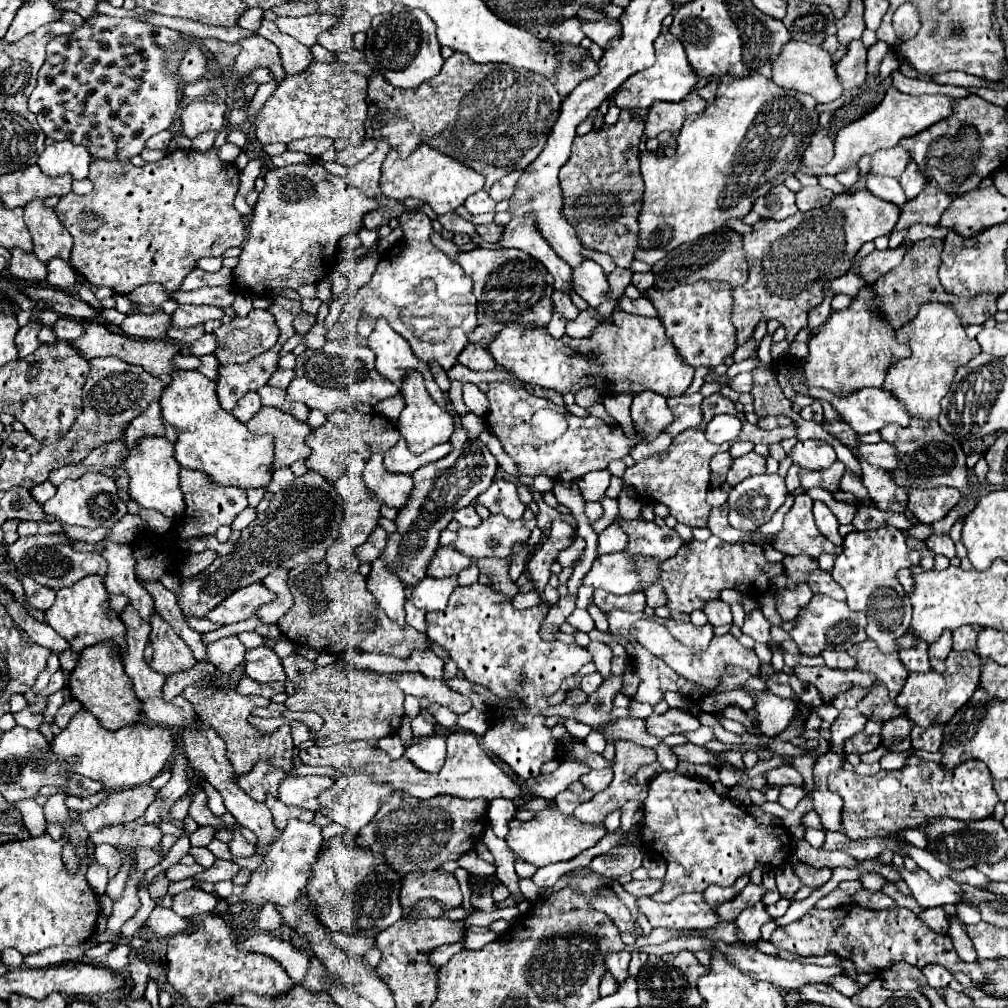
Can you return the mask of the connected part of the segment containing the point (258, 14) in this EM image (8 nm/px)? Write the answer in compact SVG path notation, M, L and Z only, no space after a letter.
M260 8L248 9L238 21L238 25L244 29L258 31L261 21L264 18L264 11Z

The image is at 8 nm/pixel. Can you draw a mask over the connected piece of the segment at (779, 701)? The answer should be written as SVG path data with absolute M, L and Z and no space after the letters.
M768 690L766 692L752 692L752 694L756 698L754 710L758 712L756 722L762 730L762 734L768 738L778 736L788 726L790 718L794 718L796 702L772 696Z

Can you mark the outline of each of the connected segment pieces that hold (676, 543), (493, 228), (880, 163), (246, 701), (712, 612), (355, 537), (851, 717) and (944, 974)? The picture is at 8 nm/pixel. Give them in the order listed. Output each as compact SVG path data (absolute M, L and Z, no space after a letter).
M618 520L620 528L628 534L628 548L626 552L632 556L648 556L656 558L658 562L666 562L672 558L678 548L682 546L682 538L676 534L676 530L664 526L656 526L654 522L646 520Z
M494 222L476 226L476 234L489 243L497 243L503 235L504 227L496 226Z
M894 146L890 150L878 150L872 156L870 162L870 172L876 176L892 176L892 178L900 178L900 174L904 172L906 164L910 162L908 152L900 146Z
M188 686L182 692L182 696L192 704L198 720L212 726L218 732L218 736L226 742L226 756L230 758L236 774L248 774L252 770L252 766L260 760L270 762L276 768L284 770L286 776L292 774L292 770L294 770L294 766L292 766L294 742L292 742L292 736L290 736L290 726L282 726L276 732L272 732L270 736L260 736L246 722L252 708L268 706L270 699L260 698L260 696L244 696L244 694L238 694L236 690L222 690L222 688L214 688L214 686L206 686L202 690L196 688L196 686Z
M712 600L706 608L704 608L708 620L714 624L714 626L724 626L724 624L732 624L732 612L730 612L730 606L722 600Z
M352 454L350 456L350 466L344 472L344 476L334 482L336 492L340 494L342 502L344 502L344 520L340 524L340 538L330 546L328 554L326 554L326 564L328 564L328 572L340 570L342 564L348 560L348 556L354 554L354 548L358 548L360 544L364 544L370 536L370 532L378 526L378 516L380 516L380 504L374 500L374 496L368 492L364 480L362 480L362 470L366 466L366 460L360 454Z
M846 708L830 726L830 750L844 756L844 740L862 732L866 718L856 708Z
M930 964L928 968L922 968L922 974L926 976L926 980L932 988L946 988L952 980L952 974L938 964Z

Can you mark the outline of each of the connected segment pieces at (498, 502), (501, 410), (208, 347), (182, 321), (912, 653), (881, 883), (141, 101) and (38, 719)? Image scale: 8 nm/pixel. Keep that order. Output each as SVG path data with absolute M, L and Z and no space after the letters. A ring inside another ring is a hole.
M504 478L494 480L476 502L484 504L492 514L504 514L508 520L520 520L526 510L526 506L518 500L516 484Z
M492 382L488 390L488 400L490 400L490 410L486 416L488 428L496 434L504 450L518 464L520 474L526 476L546 474L552 480L564 480L564 482L578 480L588 472L608 468L612 460L624 458L634 446L634 438L628 438L620 426L610 426L606 420L594 416L586 416L586 418L572 416L567 410L556 406L550 400L530 394L526 388L516 388L506 382ZM538 410L562 412L568 418L566 434L554 442L544 442L536 438L530 430L530 418Z
M204 334L202 338L198 338L196 342L190 344L190 354L198 356L198 358L208 354L208 352L212 352L212 350L216 350L216 338L214 338L214 334Z
M180 304L172 314L172 328L190 328L196 324L204 324L208 320L220 320L224 312L216 306L192 306Z
M916 640L918 646L910 650L900 650L900 662L908 672L928 672L932 666L928 662L928 644L922 640Z
M874 872L872 874L864 874L860 880L864 882L864 888L868 888L872 892L878 892L878 890L882 890L886 886L886 878L882 878L880 874L874 874Z
M92 16L88 20L84 20L84 24L68 34L68 36L58 36L54 38L48 46L46 46L46 62L38 72L38 86L34 88L32 96L30 96L30 112L36 116L42 132L46 134L46 138L60 142L60 140L72 140L74 144L84 144L84 148L88 148L88 152L92 152L94 158L98 160L130 160L132 156L138 156L144 150L144 144L150 136L168 130L176 118L178 112L178 92L180 92L180 82L178 82L178 74L170 74L166 72L166 52L170 48L178 48L178 46L188 46L188 40L182 38L176 30L170 28L160 28L160 26L152 26L148 22L140 22L134 18L110 18L110 16Z
M30 706L24 708L22 712L14 714L14 718L16 718L16 724L18 724L18 726L24 726L24 728L28 728L28 730L36 730L36 728L42 724L42 720L44 720L44 716L32 714L32 712L30 712Z

